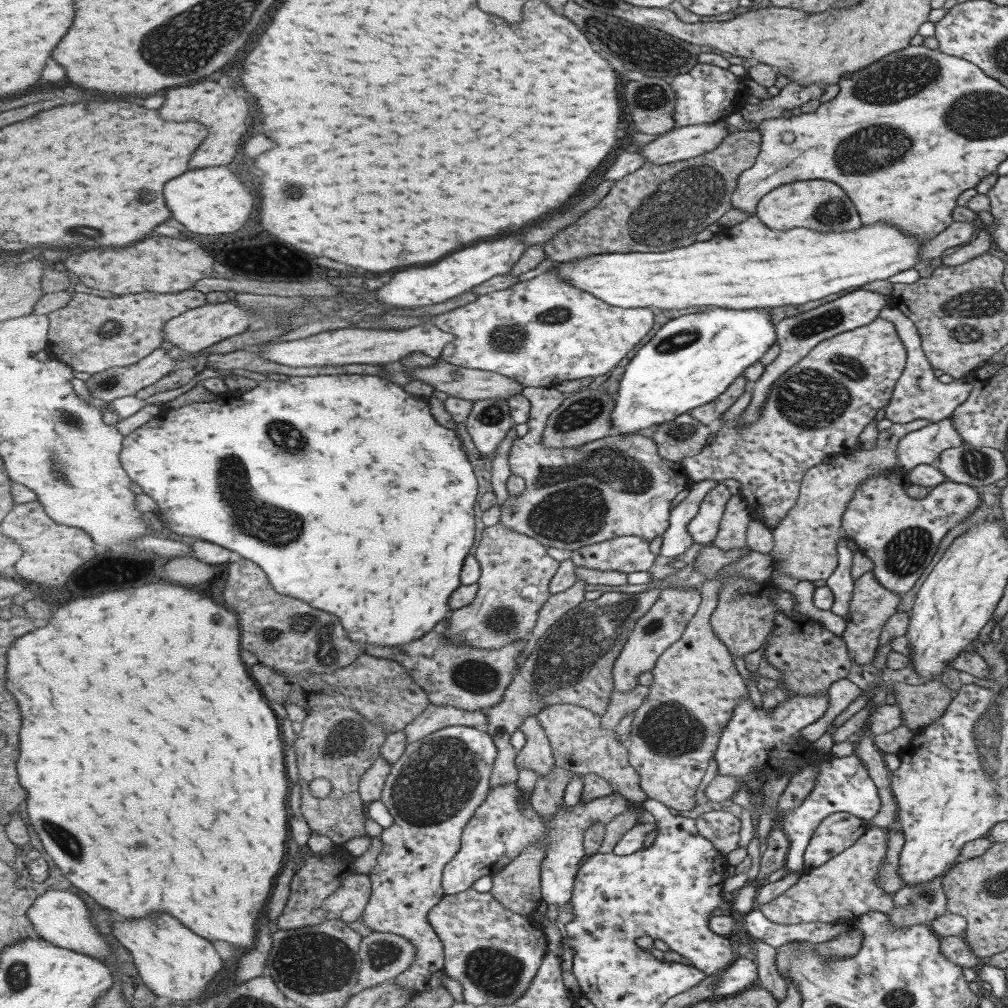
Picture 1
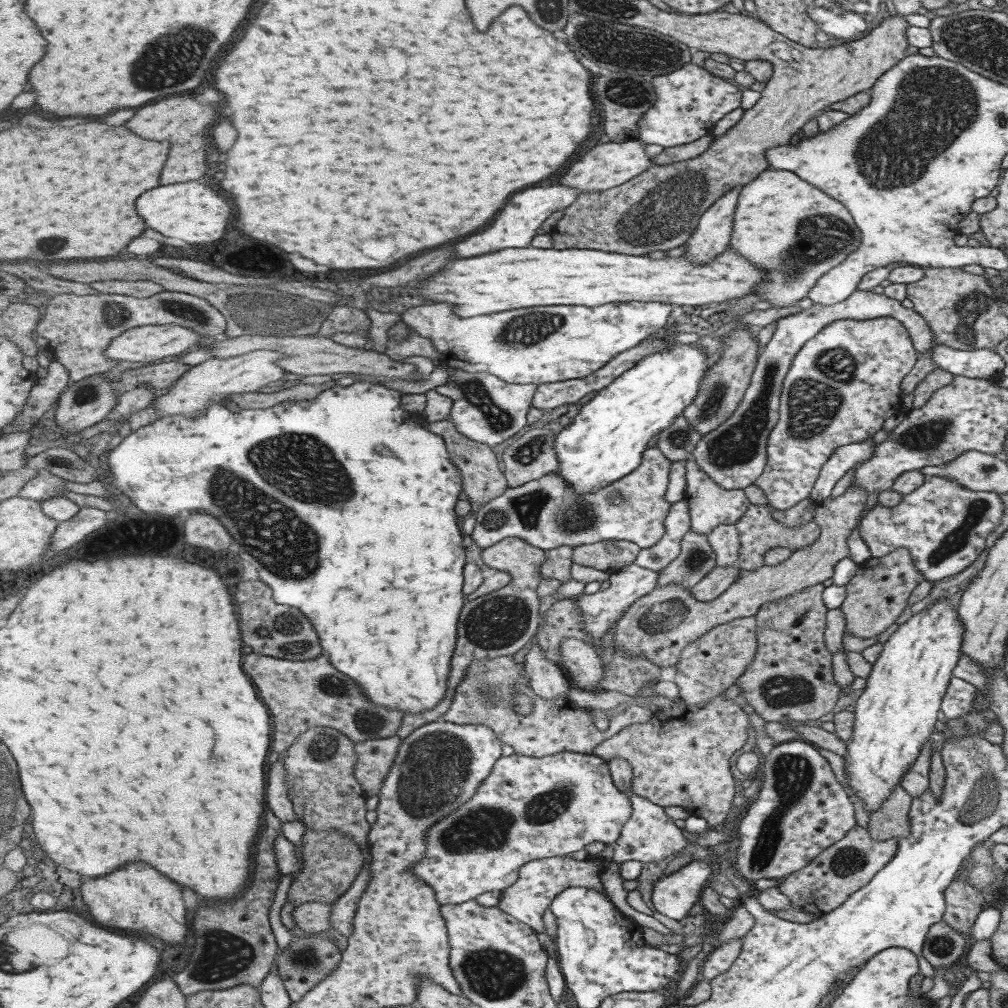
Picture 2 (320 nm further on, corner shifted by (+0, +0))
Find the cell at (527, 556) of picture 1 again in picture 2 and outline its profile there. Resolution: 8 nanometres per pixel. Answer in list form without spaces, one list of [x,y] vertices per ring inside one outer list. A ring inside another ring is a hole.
[[[511,537],[483,549],[481,557],[484,565],[513,576],[513,583],[496,590],[491,595],[487,594],[487,596],[466,601],[461,610],[461,616],[459,616],[458,646],[452,658],[452,671],[446,699],[427,712],[405,713],[402,727],[398,732],[403,740],[411,736],[419,727],[438,722],[446,716],[454,703],[456,688],[466,678],[474,660],[515,655],[523,650],[540,630],[540,620],[543,614],[539,614],[541,602],[538,590],[543,582],[540,566],[543,561],[546,561],[546,551],[519,537]]]

